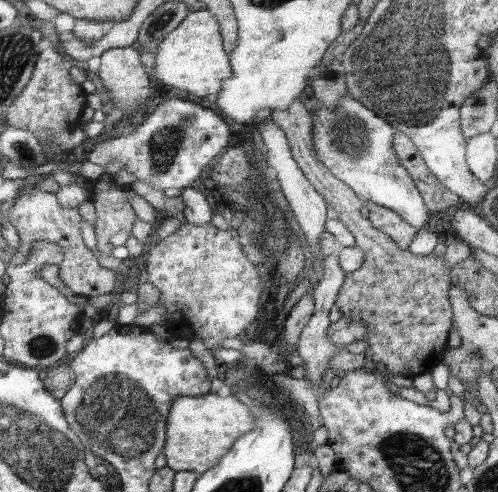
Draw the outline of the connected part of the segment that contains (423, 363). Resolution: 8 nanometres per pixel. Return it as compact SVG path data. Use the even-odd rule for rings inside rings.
M302 97L295 100L290 112L273 110L271 120L285 131L299 167L328 204L339 212L339 221L353 234L355 244L365 252L363 266L355 272L347 272L345 284L335 302L343 316L352 320L363 319L367 323L369 332L363 339L369 343L369 348L364 355L405 378L432 372L433 368L444 363L454 323L450 300L453 274L445 266L443 256L421 256L401 248L388 234L377 229L371 218L364 216L363 198L346 182L333 175L317 156L313 118Z

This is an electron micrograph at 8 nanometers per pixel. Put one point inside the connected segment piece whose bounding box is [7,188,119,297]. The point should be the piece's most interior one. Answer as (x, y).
(38, 215)

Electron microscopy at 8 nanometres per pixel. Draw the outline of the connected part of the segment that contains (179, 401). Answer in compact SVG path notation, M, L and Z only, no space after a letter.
M210 393L201 397L177 397L173 400L167 422L168 438L164 449L166 464L175 472L207 473L233 449L239 438L254 430L254 422L250 408L235 396Z

